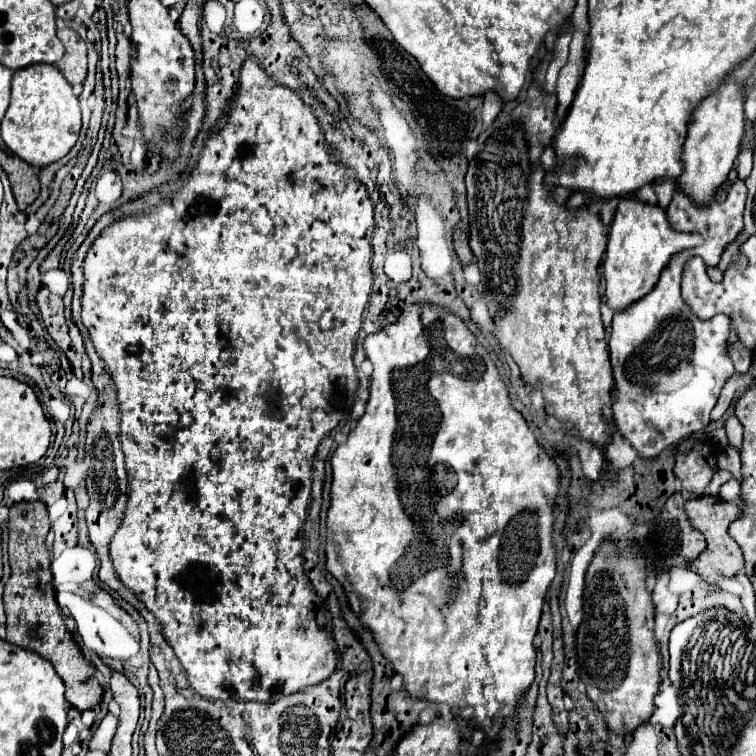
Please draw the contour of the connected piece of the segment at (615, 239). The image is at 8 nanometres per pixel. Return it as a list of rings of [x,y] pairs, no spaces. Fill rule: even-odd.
[[[635,197],[619,199],[619,205],[609,229],[609,243],[603,259],[603,275],[607,281],[607,289],[605,289],[607,305],[613,311],[621,311],[629,303],[647,295],[651,287],[657,283],[661,269],[669,263],[671,255],[683,249],[697,247],[701,245],[701,241],[703,239],[699,233],[675,231],[663,207],[643,203]]]

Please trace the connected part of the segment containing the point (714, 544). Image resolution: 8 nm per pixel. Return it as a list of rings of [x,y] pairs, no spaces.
[[[703,495],[703,497],[695,497],[691,501],[685,503],[685,513],[689,517],[689,523],[693,529],[701,531],[705,535],[705,541],[707,541],[707,547],[705,551],[689,561],[689,569],[699,573],[701,577],[705,577],[705,565],[715,565],[713,569],[743,569],[743,555],[741,555],[741,549],[737,547],[737,543],[727,535],[727,527],[739,519],[741,515],[741,509],[737,505],[731,505],[731,503],[723,503],[719,497],[711,497],[711,495]]]

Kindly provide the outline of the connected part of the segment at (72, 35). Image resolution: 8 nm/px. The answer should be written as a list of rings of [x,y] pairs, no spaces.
[[[67,27],[59,29],[57,37],[65,45],[65,55],[57,63],[57,67],[63,71],[65,79],[71,85],[83,83],[83,79],[87,75],[87,49],[85,49],[85,41],[73,29],[67,29]]]

